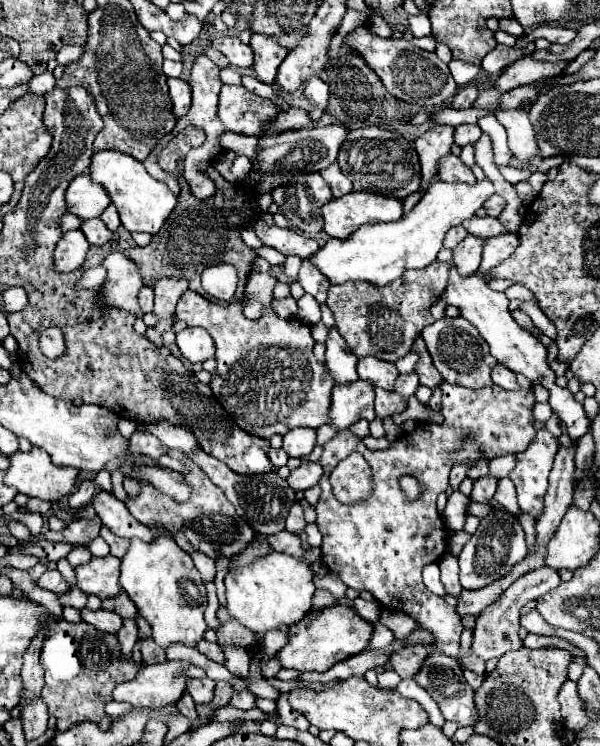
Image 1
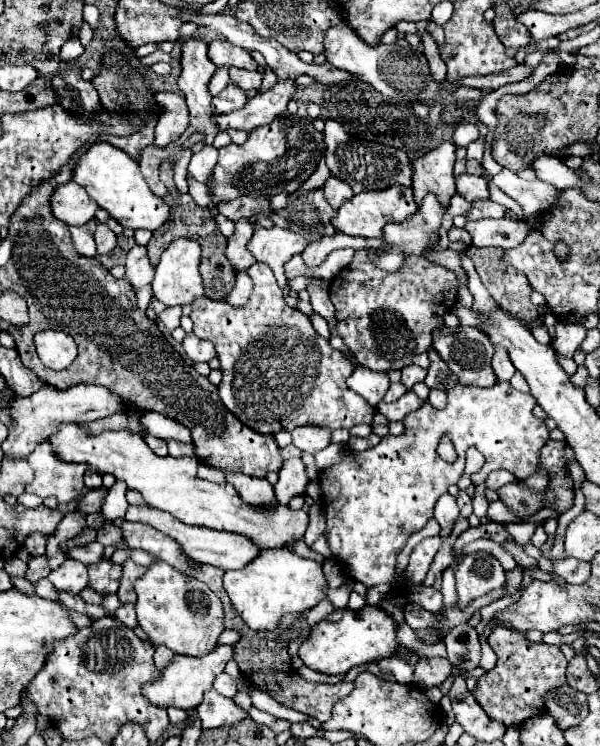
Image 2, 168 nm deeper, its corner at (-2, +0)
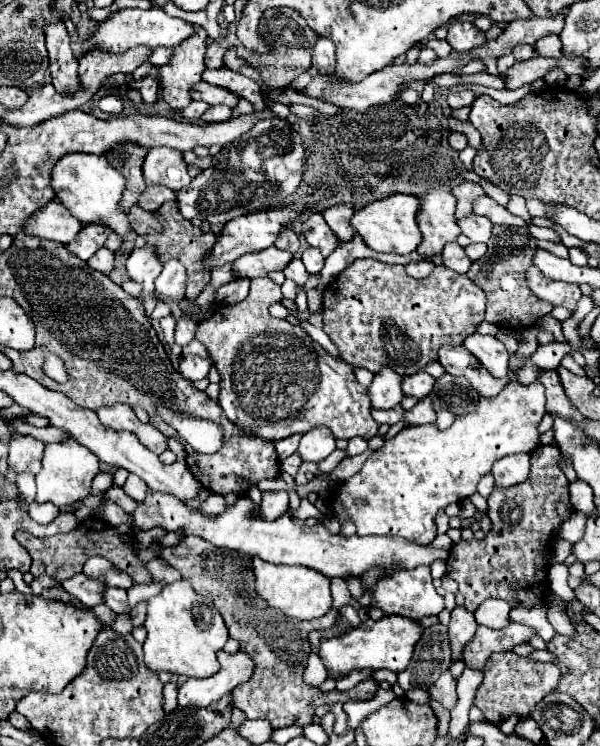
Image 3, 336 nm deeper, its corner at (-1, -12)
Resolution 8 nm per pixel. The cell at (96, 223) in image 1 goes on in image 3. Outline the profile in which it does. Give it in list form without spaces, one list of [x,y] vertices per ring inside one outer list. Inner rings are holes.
[[[102,246],[90,260],[88,260],[90,268],[102,272],[102,274],[108,274],[112,268],[114,268],[114,252],[108,250],[106,246]]]

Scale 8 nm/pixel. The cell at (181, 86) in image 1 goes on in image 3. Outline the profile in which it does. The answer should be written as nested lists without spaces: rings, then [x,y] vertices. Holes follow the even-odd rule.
[[[166,146],[150,148],[142,170],[146,184],[160,184],[172,190],[182,190],[192,182],[182,152]]]

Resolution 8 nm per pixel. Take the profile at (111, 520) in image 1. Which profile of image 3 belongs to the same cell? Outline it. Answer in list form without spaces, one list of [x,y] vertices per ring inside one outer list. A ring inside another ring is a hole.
[[[186,536],[176,546],[154,548],[154,544],[152,544],[150,550],[156,550],[160,560],[166,560],[168,564],[172,564],[182,574],[182,578],[192,584],[192,588],[198,594],[202,594],[210,602],[214,602],[214,606],[218,608],[218,612],[222,614],[222,618],[228,626],[230,638],[236,638],[240,642],[240,650],[246,652],[254,660],[254,672],[252,672],[250,680],[246,684],[240,684],[238,688],[234,688],[234,694],[232,694],[234,706],[240,708],[246,714],[246,718],[268,720],[274,728],[304,726],[304,724],[312,722],[314,710],[322,704],[348,702],[348,700],[370,700],[374,696],[374,692],[378,690],[378,686],[372,678],[360,682],[354,690],[348,690],[344,694],[338,690],[322,692],[314,686],[308,686],[302,680],[306,660],[312,652],[308,634],[312,630],[330,628],[332,624],[336,624],[338,612],[330,610],[324,618],[308,622],[308,620],[294,620],[294,618],[282,616],[282,612],[278,612],[276,608],[262,604],[262,600],[254,600],[254,602],[250,600],[248,604],[244,604],[244,602],[240,604],[240,600],[236,596],[240,592],[244,592],[248,588],[248,584],[254,580],[250,556],[216,548],[210,542],[196,538],[196,536]]]

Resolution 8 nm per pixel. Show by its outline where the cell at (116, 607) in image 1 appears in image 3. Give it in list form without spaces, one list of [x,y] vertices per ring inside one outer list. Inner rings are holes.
[[[88,518],[84,522],[80,522],[78,528],[74,528],[68,534],[56,534],[50,538],[36,538],[28,532],[22,532],[22,546],[30,552],[32,556],[32,576],[40,576],[40,574],[48,574],[56,580],[66,580],[78,572],[82,572],[82,564],[86,562],[86,558],[90,556],[104,556],[106,560],[114,562],[116,568],[124,570],[134,584],[148,584],[150,582],[150,574],[144,570],[144,564],[140,564],[136,560],[136,556],[132,554],[132,544],[130,544],[130,536],[120,534],[114,526],[98,520],[98,518]]]

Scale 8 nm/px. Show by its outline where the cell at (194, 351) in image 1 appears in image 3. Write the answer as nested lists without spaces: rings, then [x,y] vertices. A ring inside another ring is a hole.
[[[192,354],[180,358],[180,374],[190,382],[206,378],[210,368],[212,368],[210,358],[200,358],[200,356],[192,356]]]

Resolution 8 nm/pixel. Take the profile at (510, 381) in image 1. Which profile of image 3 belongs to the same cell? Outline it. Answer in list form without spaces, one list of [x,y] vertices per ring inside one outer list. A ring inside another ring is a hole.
[[[470,334],[464,346],[482,362],[482,366],[496,378],[508,378],[508,352],[496,336]]]

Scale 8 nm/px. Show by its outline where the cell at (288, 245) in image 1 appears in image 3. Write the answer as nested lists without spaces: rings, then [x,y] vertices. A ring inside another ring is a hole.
[[[270,246],[270,248],[262,250],[262,252],[240,256],[234,262],[234,268],[238,270],[240,278],[242,276],[244,278],[258,278],[258,276],[266,276],[266,274],[276,272],[276,270],[284,270],[292,258],[294,258],[292,252]]]

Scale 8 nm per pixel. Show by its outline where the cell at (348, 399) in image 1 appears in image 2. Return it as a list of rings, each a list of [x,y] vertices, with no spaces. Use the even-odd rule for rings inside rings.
[[[357,366],[347,378],[347,386],[361,394],[371,406],[377,406],[389,390],[389,376],[385,372],[371,372],[369,368]]]

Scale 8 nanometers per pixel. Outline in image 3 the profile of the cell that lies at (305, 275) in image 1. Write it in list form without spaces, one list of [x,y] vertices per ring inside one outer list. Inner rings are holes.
[[[308,248],[302,252],[302,262],[306,266],[308,272],[320,272],[322,270],[322,254],[318,252],[318,248]]]

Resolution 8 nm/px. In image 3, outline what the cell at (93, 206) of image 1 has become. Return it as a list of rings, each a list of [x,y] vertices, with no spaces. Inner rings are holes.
[[[52,200],[50,204],[38,208],[24,224],[26,234],[62,244],[74,240],[74,236],[80,230],[82,230],[82,222],[74,220],[74,216],[70,216],[70,212],[66,212],[66,206],[58,204],[58,200]]]

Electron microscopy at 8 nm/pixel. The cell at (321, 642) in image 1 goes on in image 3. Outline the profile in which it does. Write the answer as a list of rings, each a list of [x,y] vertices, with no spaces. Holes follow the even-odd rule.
[[[384,616],[382,620],[366,620],[358,628],[348,630],[346,634],[340,634],[336,638],[322,638],[318,656],[324,662],[328,670],[328,678],[344,678],[352,670],[392,670],[392,672],[402,672],[406,670],[414,644],[422,634],[422,626],[412,622],[410,618],[402,616]]]

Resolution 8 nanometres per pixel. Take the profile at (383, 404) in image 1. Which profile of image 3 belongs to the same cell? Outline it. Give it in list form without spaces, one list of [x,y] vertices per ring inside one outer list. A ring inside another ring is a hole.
[[[422,398],[418,400],[418,404],[404,412],[404,422],[410,424],[410,426],[420,426],[420,424],[430,424],[430,422],[436,422],[436,412],[432,408],[432,402],[430,398]]]

